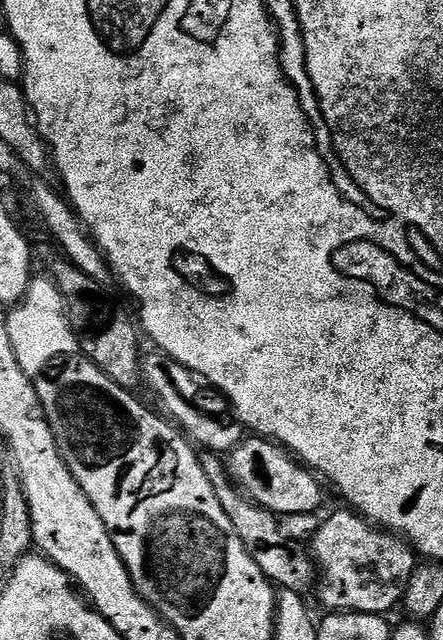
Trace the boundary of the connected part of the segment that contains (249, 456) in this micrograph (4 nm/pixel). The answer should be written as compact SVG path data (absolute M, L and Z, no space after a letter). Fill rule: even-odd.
M256 435L240 440L236 448L226 453L225 471L243 499L251 501L266 512L274 512L276 517L318 513L323 504L323 492L319 489L320 477L310 468L304 468L286 448L273 440L264 440Z

